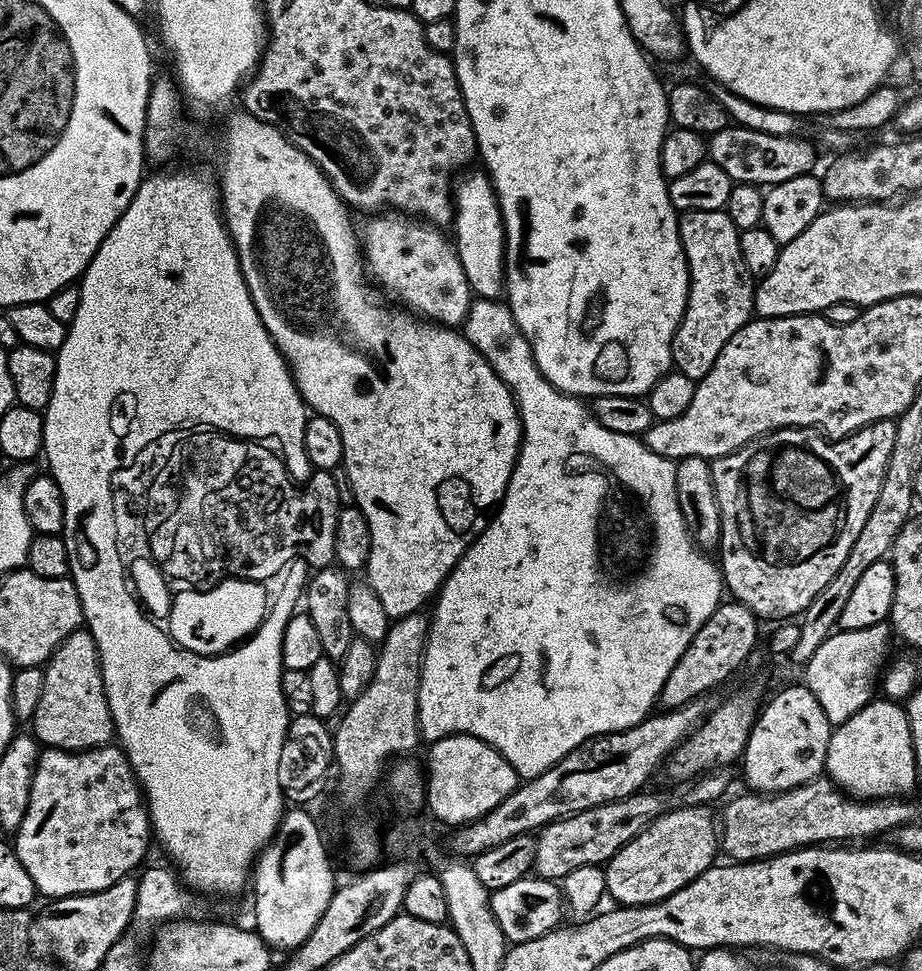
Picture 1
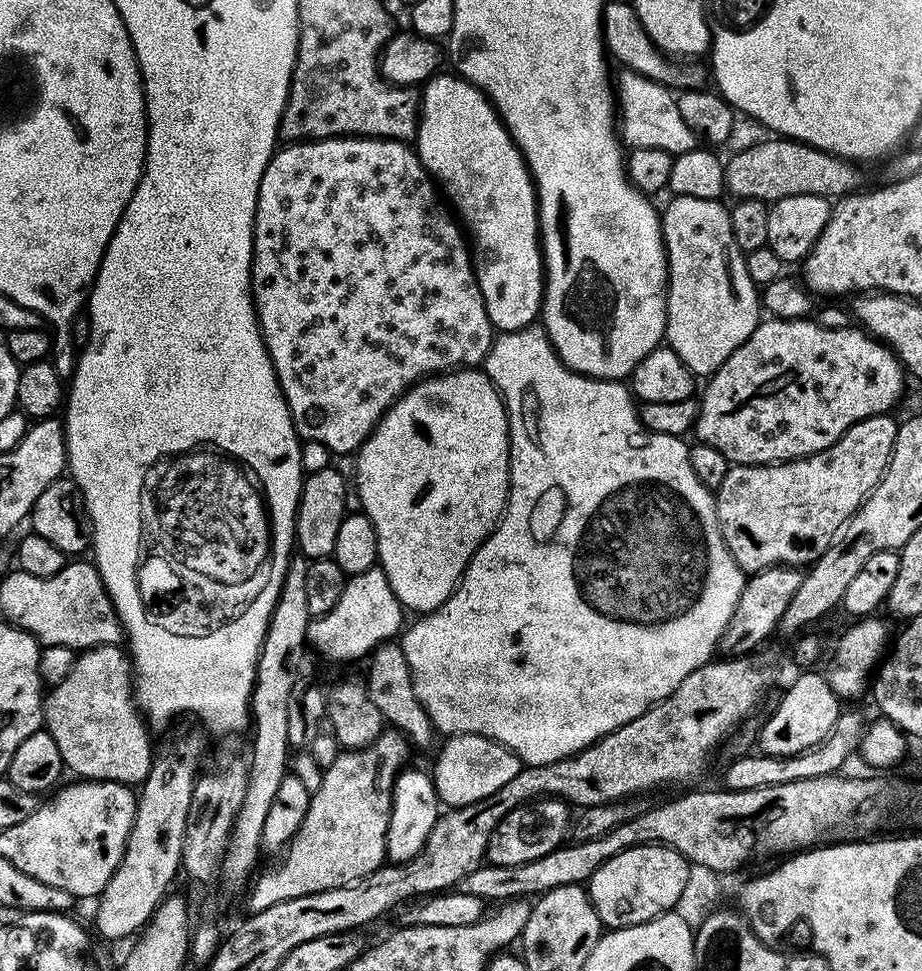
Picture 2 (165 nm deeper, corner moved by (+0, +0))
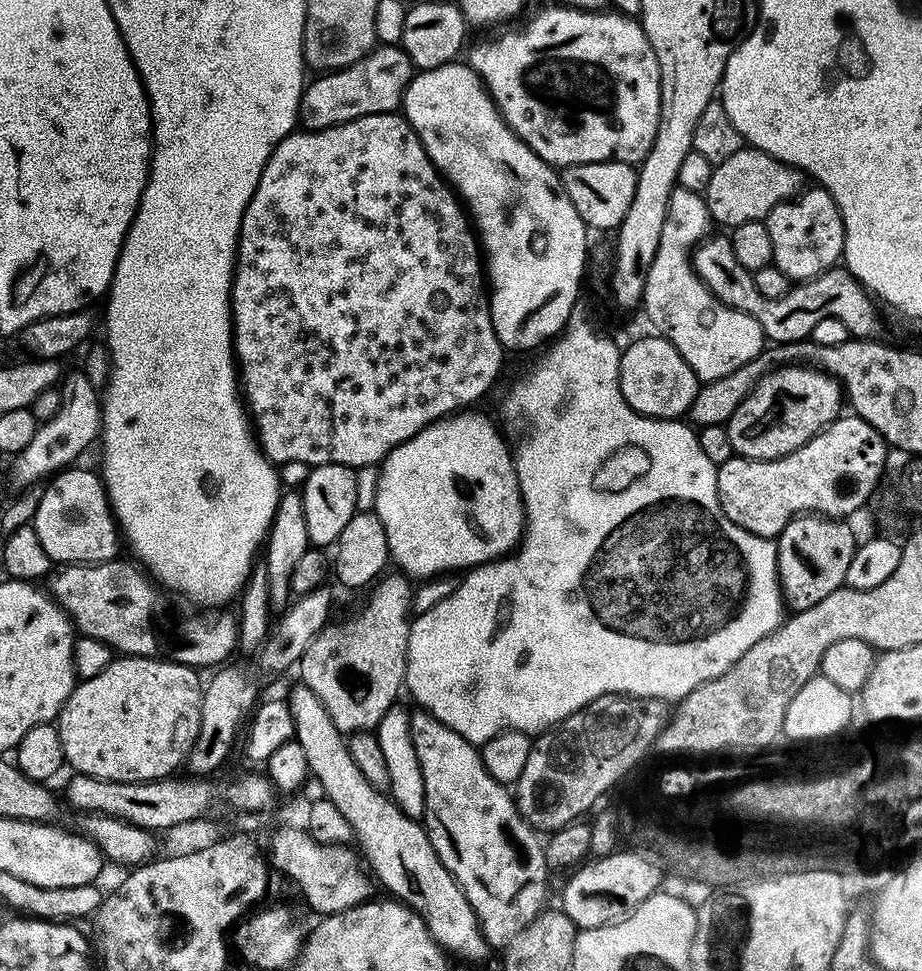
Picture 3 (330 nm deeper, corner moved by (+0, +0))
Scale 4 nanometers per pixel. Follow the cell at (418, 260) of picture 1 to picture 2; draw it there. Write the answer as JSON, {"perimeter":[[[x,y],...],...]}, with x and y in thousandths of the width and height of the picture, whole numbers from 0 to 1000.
{"perimeter":[[[354,140],[312,146],[309,149],[309,152],[308,149],[300,151],[299,156],[295,158],[295,163],[292,165],[280,192],[278,219],[273,230],[273,278],[271,281],[271,296],[273,299],[273,312],[278,319],[278,333],[282,335],[282,347],[286,349],[291,368],[295,370],[295,380],[299,383],[299,391],[304,395],[308,412],[312,416],[312,421],[317,427],[317,437],[321,440],[321,448],[325,450],[326,454],[334,455],[334,453],[339,453],[341,456],[348,457],[349,460],[357,461],[360,465],[379,465],[379,468],[382,468],[398,455],[399,448],[408,441],[409,435],[416,432],[418,426],[421,425],[421,420],[430,415],[443,401],[449,399],[452,391],[459,391],[461,387],[472,387],[491,381],[515,379],[524,376],[529,364],[534,361],[536,339],[531,327],[527,323],[523,299],[516,289],[516,277],[512,271],[504,240],[501,238],[500,232],[492,226],[491,219],[489,217],[486,219],[477,211],[478,203],[475,201],[470,186],[466,184],[462,174],[456,170],[454,161],[439,145],[413,144],[411,140]]]}

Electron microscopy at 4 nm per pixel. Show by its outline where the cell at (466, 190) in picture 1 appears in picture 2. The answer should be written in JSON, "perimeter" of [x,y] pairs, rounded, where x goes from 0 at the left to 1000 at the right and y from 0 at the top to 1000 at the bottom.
{"perimeter":[[[474,76],[459,88],[460,99],[458,95],[449,156],[456,163],[456,170],[479,198],[482,193],[480,201],[486,201],[495,209],[497,222],[499,217],[498,226],[510,244],[510,263],[516,277],[516,289],[523,299],[527,323],[535,339],[539,343],[566,340],[582,333],[590,312],[590,269],[581,191],[568,167],[568,160],[555,145],[534,104],[502,78],[482,77]]]}

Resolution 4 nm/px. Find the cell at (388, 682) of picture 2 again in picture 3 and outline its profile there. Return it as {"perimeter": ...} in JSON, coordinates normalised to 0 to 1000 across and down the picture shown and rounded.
{"perimeter":[[[459,731],[446,734],[444,754],[457,789],[458,805],[461,806],[458,848],[464,856],[466,871],[471,871],[471,880],[475,880],[479,892],[484,892],[484,896],[488,896],[488,900],[498,908],[514,941],[521,946],[521,956],[530,973],[551,974],[560,964],[567,964],[592,935],[590,930],[594,927],[597,895],[590,883],[587,862],[560,833],[556,817],[529,796],[517,767],[511,766],[501,760],[501,756],[488,752],[475,744],[475,739]]]}

